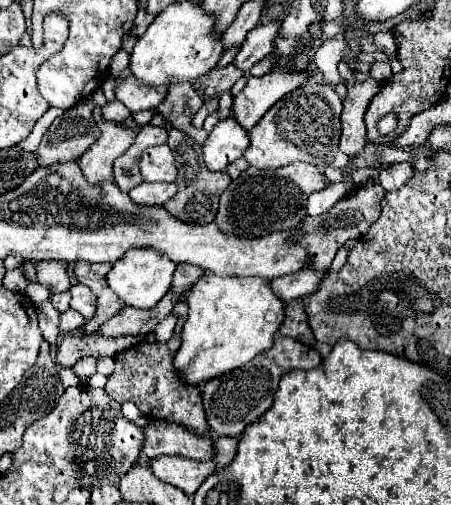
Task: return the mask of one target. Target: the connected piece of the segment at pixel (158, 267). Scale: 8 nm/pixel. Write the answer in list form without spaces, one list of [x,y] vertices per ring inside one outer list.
[[[134,248],[134,250],[128,250],[118,262],[114,262],[108,274],[108,286],[120,296],[120,300],[126,306],[148,310],[148,308],[154,308],[158,300],[170,290],[174,270],[176,270],[176,264],[168,256],[162,256],[158,250]]]

